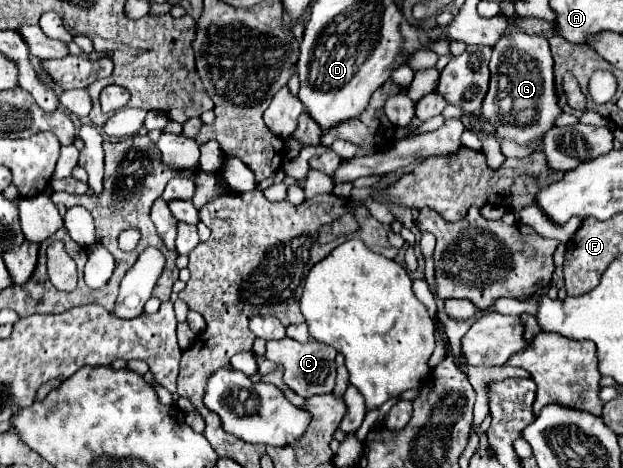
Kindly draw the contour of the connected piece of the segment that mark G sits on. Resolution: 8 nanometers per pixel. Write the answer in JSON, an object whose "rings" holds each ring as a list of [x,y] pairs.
{"rings":[[[510,21],[506,33],[492,47],[490,89],[482,105],[482,115],[492,123],[492,127],[496,127],[498,139],[528,143],[554,127],[554,121],[562,111],[554,91],[552,65],[554,61],[548,39],[540,35],[528,35]]]}

